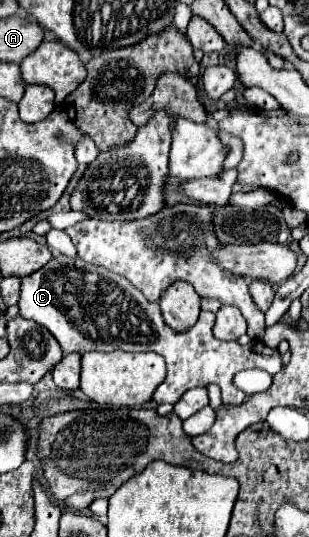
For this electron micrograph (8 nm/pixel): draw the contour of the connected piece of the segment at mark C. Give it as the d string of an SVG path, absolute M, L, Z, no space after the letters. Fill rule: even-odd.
M56 256L34 274L24 276L18 308L22 318L46 326L60 342L64 354L84 354L90 350L110 352L118 346L126 352L152 350L164 356L168 372L164 382L154 390L154 400L158 404L176 404L186 390L212 382L220 386L222 402L226 406L242 404L245 393L232 384L232 376L236 372L246 368L262 368L270 374L276 374L284 366L278 348L270 348L262 340L250 342L248 346L216 340L212 334L216 320L212 312L202 312L198 322L186 332L172 330L164 324L158 304L148 302L144 294L126 278L80 258Z

